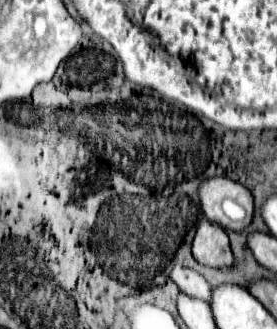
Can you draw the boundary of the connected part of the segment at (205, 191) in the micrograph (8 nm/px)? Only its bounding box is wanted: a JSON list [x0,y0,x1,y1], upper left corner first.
[199,175,253,231]

